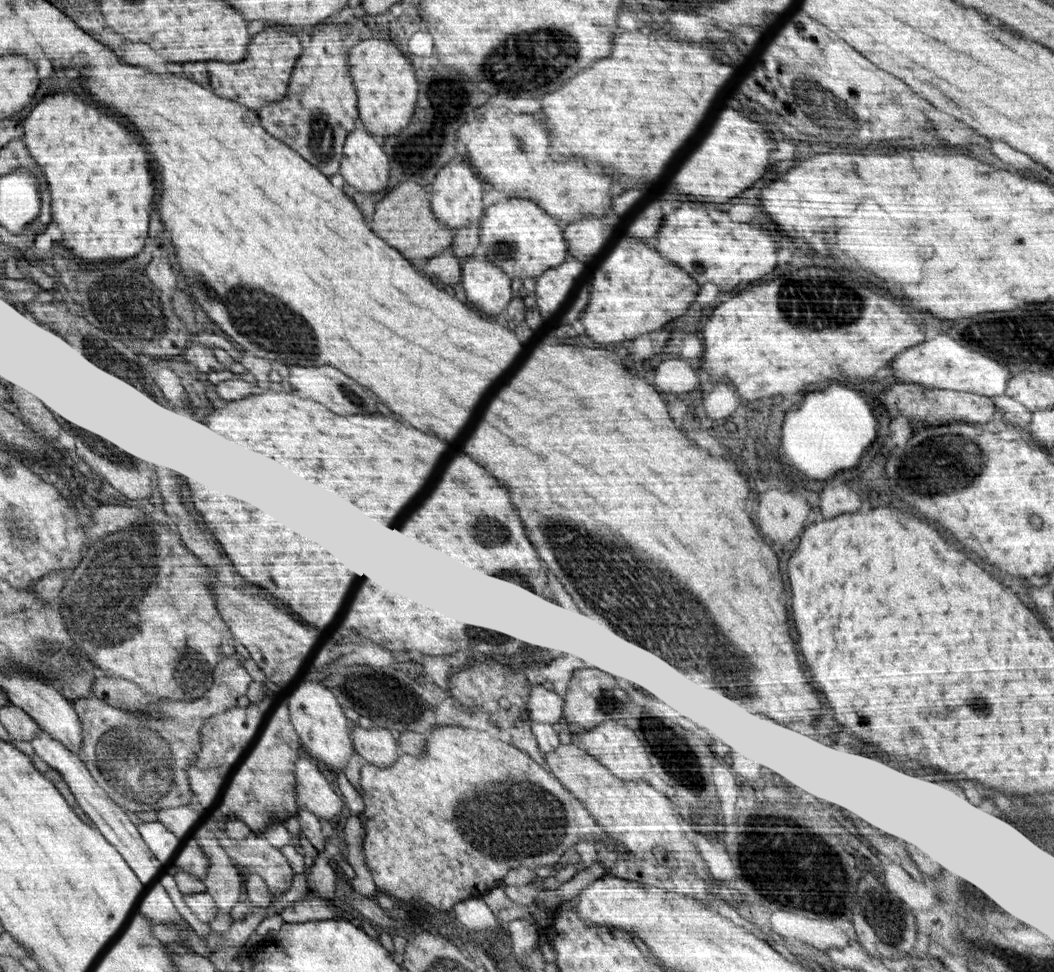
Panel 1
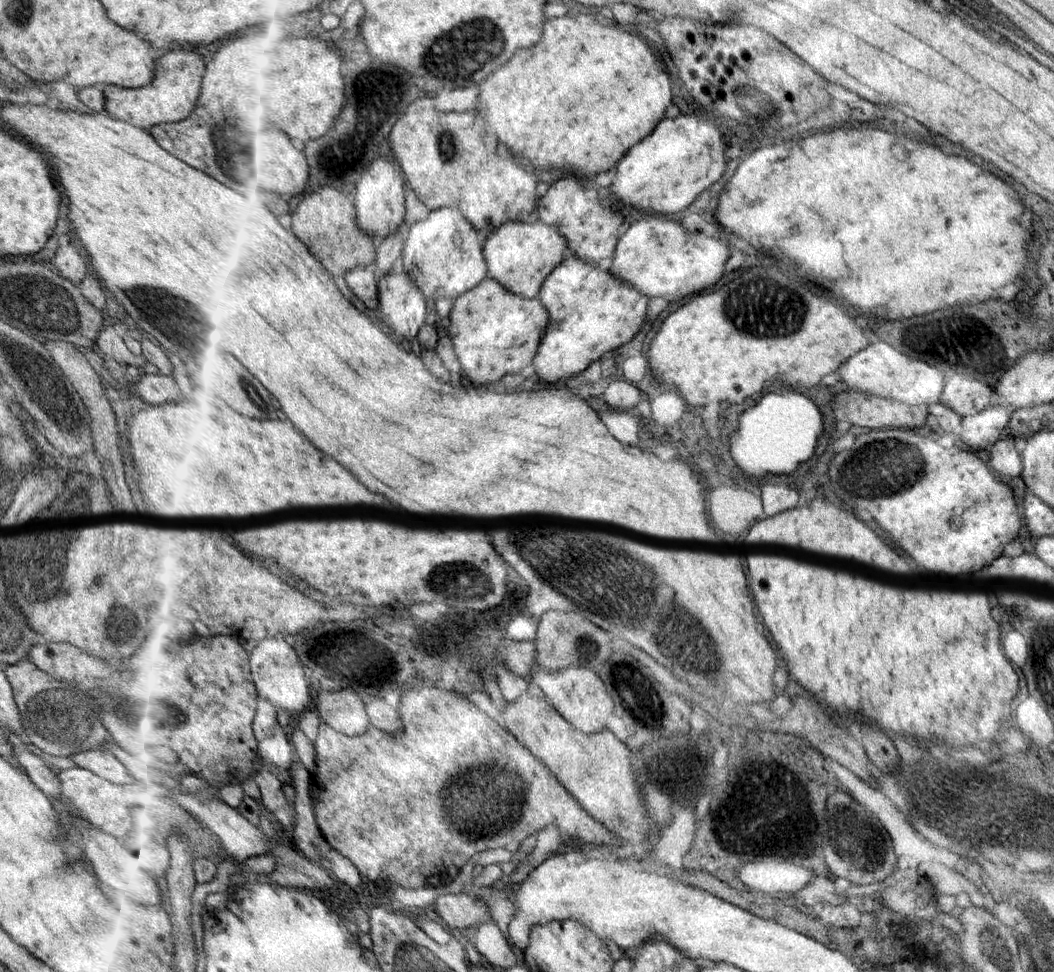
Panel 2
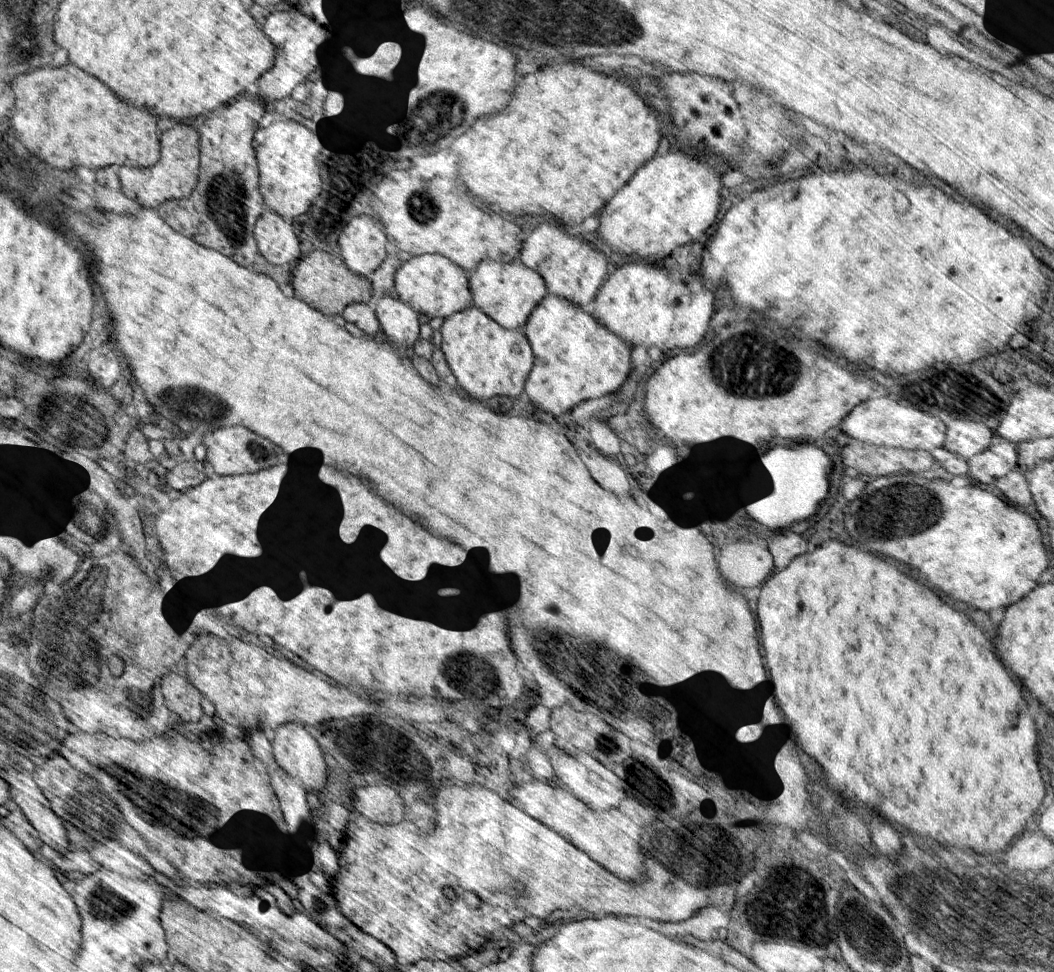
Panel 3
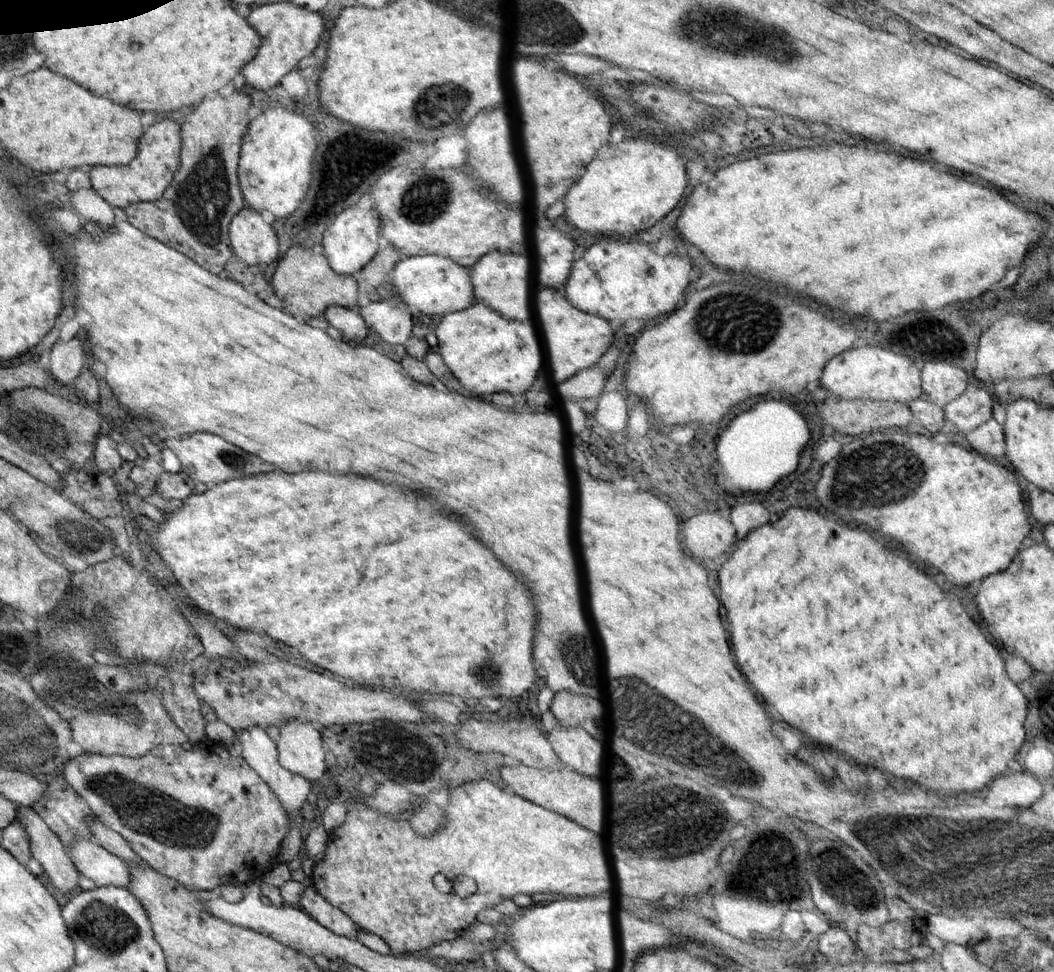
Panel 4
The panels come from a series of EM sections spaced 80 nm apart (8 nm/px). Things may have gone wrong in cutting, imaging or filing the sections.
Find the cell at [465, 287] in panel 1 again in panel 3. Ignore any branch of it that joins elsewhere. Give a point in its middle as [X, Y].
[398, 321]

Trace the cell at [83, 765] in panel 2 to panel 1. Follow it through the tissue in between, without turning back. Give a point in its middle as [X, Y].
[182, 822]

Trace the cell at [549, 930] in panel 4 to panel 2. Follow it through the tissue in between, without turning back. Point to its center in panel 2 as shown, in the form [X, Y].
[618, 905]

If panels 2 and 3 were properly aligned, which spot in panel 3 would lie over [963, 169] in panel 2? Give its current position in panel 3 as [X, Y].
[965, 223]

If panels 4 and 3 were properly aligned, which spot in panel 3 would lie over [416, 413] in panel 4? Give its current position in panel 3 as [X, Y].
[419, 404]

